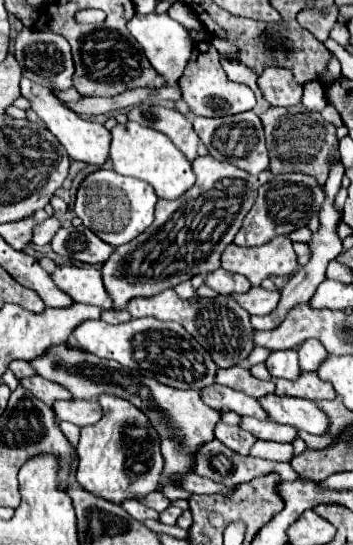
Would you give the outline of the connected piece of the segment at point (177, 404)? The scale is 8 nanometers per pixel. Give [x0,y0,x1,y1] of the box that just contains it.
[29,343,221,485]

